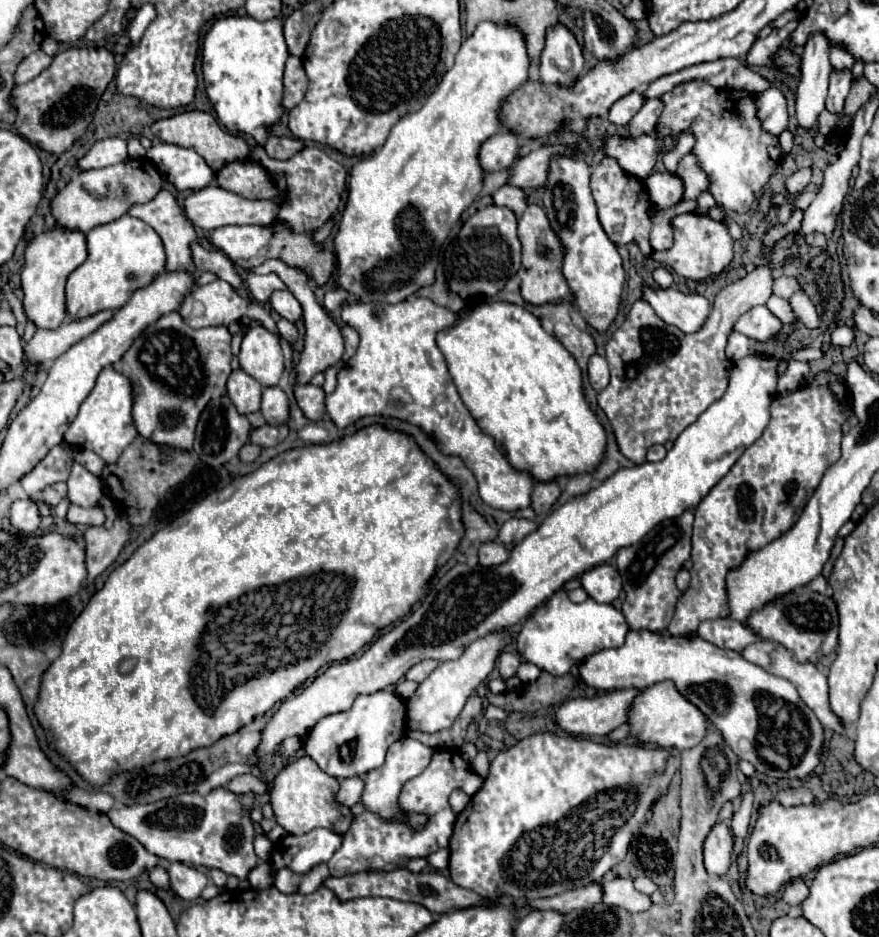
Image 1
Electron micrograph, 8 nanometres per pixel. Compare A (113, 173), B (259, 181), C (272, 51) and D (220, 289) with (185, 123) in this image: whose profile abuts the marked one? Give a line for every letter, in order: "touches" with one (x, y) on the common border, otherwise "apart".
A: apart
B: touches (230, 163)
C: touches (223, 127)
D: apart

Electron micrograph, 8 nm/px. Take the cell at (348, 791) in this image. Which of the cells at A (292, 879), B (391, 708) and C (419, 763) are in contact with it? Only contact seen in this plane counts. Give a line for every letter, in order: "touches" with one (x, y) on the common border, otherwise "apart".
A: apart
B: touches (352, 775)
C: touches (363, 789)

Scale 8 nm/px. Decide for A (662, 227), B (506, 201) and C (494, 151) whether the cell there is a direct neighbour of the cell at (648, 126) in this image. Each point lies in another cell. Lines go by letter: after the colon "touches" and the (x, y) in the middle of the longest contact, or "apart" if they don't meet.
A: apart
B: apart
C: apart

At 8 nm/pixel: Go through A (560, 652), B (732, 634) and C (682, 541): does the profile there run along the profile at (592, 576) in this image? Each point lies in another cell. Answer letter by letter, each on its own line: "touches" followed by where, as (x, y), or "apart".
A: touches (599, 601)
B: apart
C: touches (619, 574)

